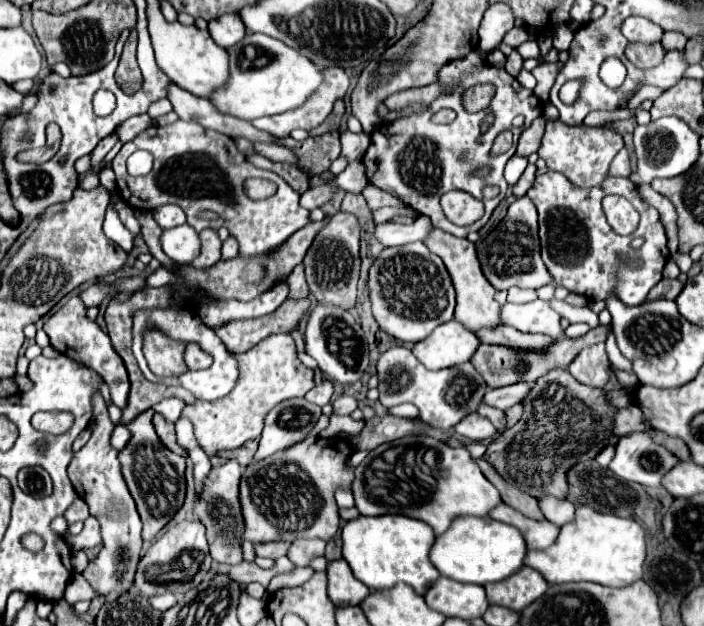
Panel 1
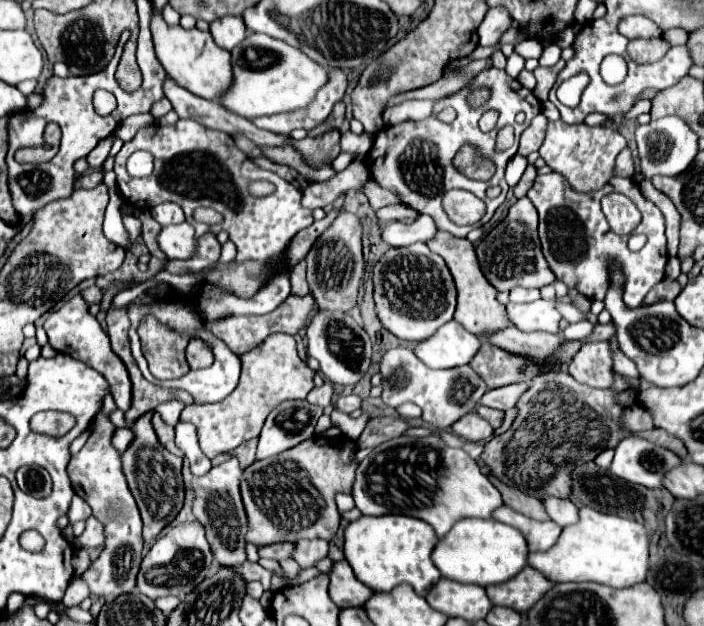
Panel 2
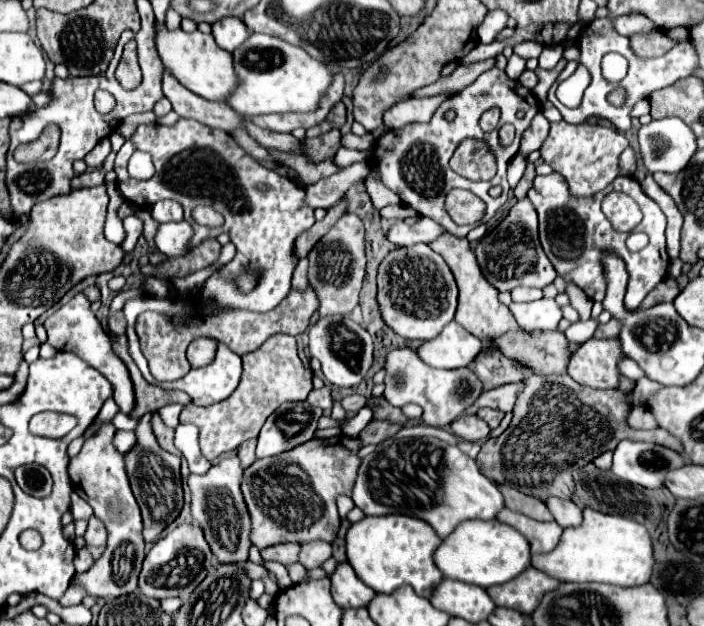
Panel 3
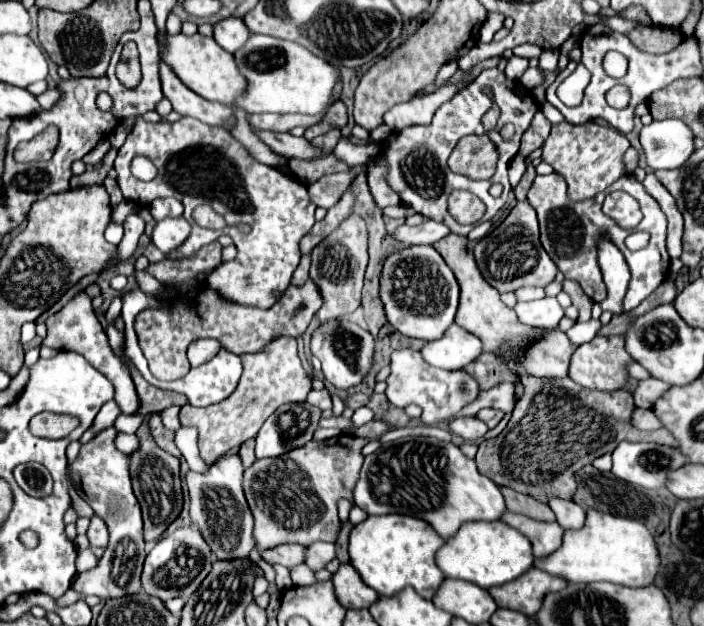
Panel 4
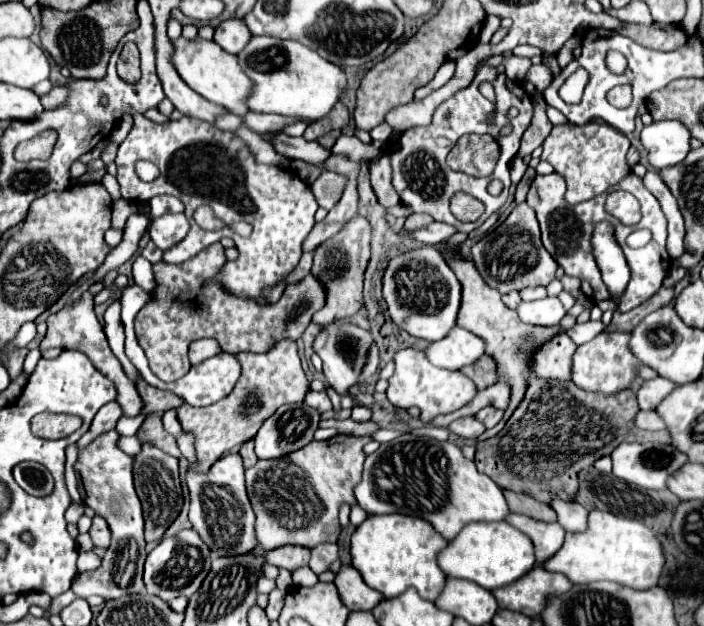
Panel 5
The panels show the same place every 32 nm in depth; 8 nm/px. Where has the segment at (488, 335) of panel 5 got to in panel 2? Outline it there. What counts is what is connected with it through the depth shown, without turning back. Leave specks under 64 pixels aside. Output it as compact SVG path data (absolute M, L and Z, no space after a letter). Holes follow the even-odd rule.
M438 230L436 236L432 240L428 240L428 248L432 252L436 252L438 256L442 256L448 270L452 272L452 278L454 278L454 284L458 290L458 306L456 306L456 314L454 314L456 322L460 322L468 332L472 332L476 336L480 336L482 332L496 332L496 330L504 330L504 328L512 326L506 318L504 306L498 304L498 300L496 300L496 288L484 278L484 274L480 270L480 264L478 264L478 258L476 258L476 252L474 252L474 246L470 240L456 238L448 232Z

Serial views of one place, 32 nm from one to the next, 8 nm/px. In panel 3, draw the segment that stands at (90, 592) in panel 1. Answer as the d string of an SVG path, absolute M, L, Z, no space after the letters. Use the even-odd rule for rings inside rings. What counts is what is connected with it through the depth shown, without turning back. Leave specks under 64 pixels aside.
M72 582L70 588L66 590L66 594L60 598L60 604L62 606L74 606L74 604L80 604L84 600L84 596L86 596L84 588L80 588L76 582Z

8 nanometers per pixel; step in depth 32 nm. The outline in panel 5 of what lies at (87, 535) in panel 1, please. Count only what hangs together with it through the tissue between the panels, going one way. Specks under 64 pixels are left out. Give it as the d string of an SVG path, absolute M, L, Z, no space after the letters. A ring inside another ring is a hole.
M94 516L88 534L90 534L94 546L100 546L100 548L108 548L110 546L110 530L108 530L108 524L104 522L104 518Z

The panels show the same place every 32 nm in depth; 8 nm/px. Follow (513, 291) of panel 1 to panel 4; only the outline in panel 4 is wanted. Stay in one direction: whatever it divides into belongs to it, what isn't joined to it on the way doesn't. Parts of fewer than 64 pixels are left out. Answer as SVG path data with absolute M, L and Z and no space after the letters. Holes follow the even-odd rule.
M518 288L514 294L516 294L516 300L518 300L518 302L544 298L544 290L542 290L542 288Z

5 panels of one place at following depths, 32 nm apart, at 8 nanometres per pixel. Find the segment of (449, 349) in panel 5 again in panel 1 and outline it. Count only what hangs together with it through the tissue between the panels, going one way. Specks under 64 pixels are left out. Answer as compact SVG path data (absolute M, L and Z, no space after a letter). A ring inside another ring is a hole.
M450 320L434 328L430 336L412 346L412 354L428 368L440 370L468 362L480 346L474 332L468 332L460 322Z

